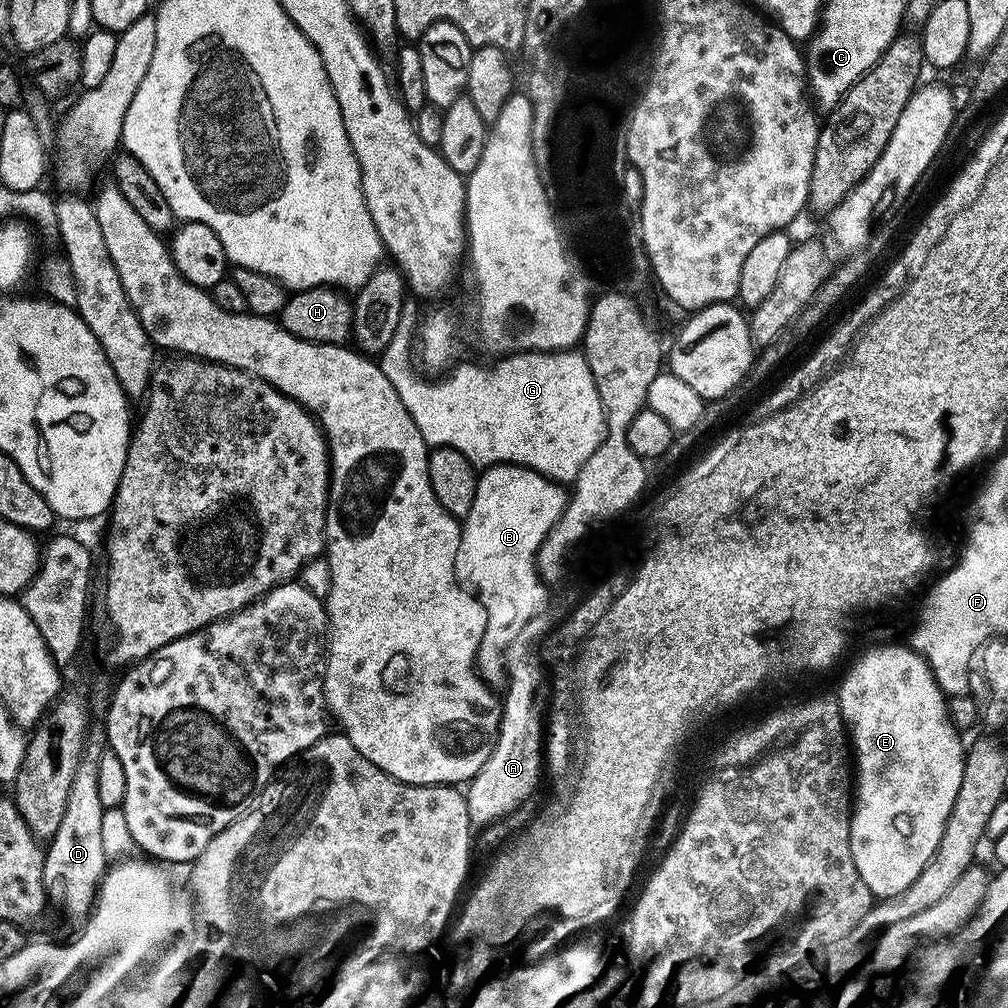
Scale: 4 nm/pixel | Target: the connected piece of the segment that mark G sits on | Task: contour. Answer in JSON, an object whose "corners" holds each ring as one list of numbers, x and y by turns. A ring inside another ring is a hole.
{"corners":[[405,299,392,345,382,353,378,363,382,374,390,378,390,386,398,390,402,406,406,406,410,418,414,418,414,426,418,426,418,434,422,434,429,449,458,450,458,454,468,459,477,470,491,468,494,464,521,464,523,468,532,468,542,474,547,480,575,481,586,458,598,450,606,435,604,407,598,398,598,386,583,351,517,352,511,357,512,368,480,368,476,372,474,365,464,364,460,368,460,380,431,384,423,380,412,365,414,341,422,319,422,311,415,303,419,304,415,299]]}

